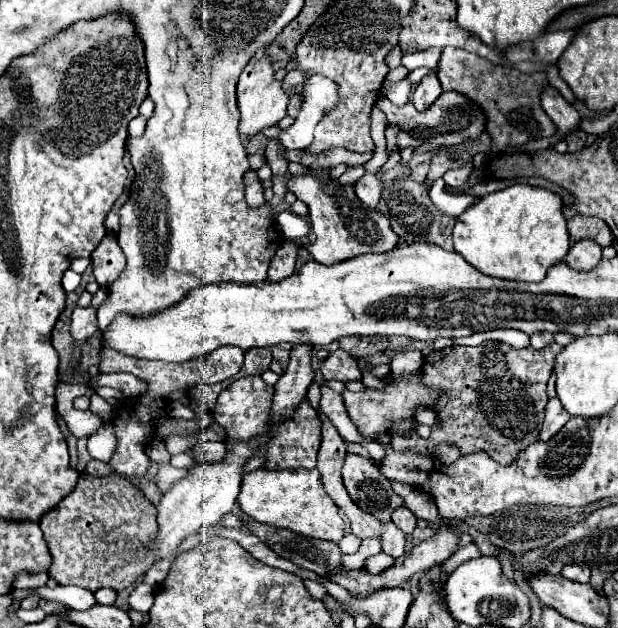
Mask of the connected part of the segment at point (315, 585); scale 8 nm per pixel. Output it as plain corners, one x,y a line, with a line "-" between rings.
326,575
320,577
320,579
304,579
306,589
308,589
310,595
312,595
314,599
318,599
318,601
322,601
322,599
328,595
328,589
324,587
324,581
330,581
330,579
328,579

